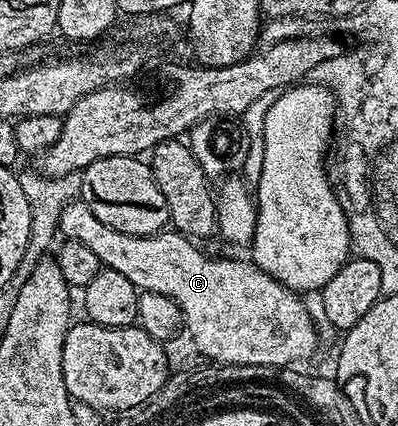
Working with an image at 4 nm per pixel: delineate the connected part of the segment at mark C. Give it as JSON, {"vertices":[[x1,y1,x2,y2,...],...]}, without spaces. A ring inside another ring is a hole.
{"vertices":[[75,201,67,205,64,213,60,213,60,221,58,229,63,240,71,239,72,241,80,241,80,245,85,245,87,249,92,249,92,253,96,253,96,257,101,261,103,268,107,271,115,271,124,277,128,277,128,281,132,281,132,285,139,291,151,291,152,293,164,293,164,297,168,297,172,301,176,301,176,305,182,311,182,321,185,330,190,330,190,335,194,338,194,343,198,346,198,351,202,355,207,355,210,359,215,359,218,363,235,363,238,367,286,367,289,363,298,363,301,359,306,359,318,347,318,331,314,328,314,323,310,320,310,311,302,304,303,296,299,292,292,291,285,287,280,281,276,281,268,273,264,273,253,263,242,259,213,259,210,255,205,255,201,251,197,242,191,241,187,236,181,235,179,231,173,229,163,229,156,235,129,235,128,233,120,233,120,229,112,229,112,225,104,225,104,221,100,221,100,217,96,217,96,213,92,213,92,209,88,209,88,205,81,201]]}

